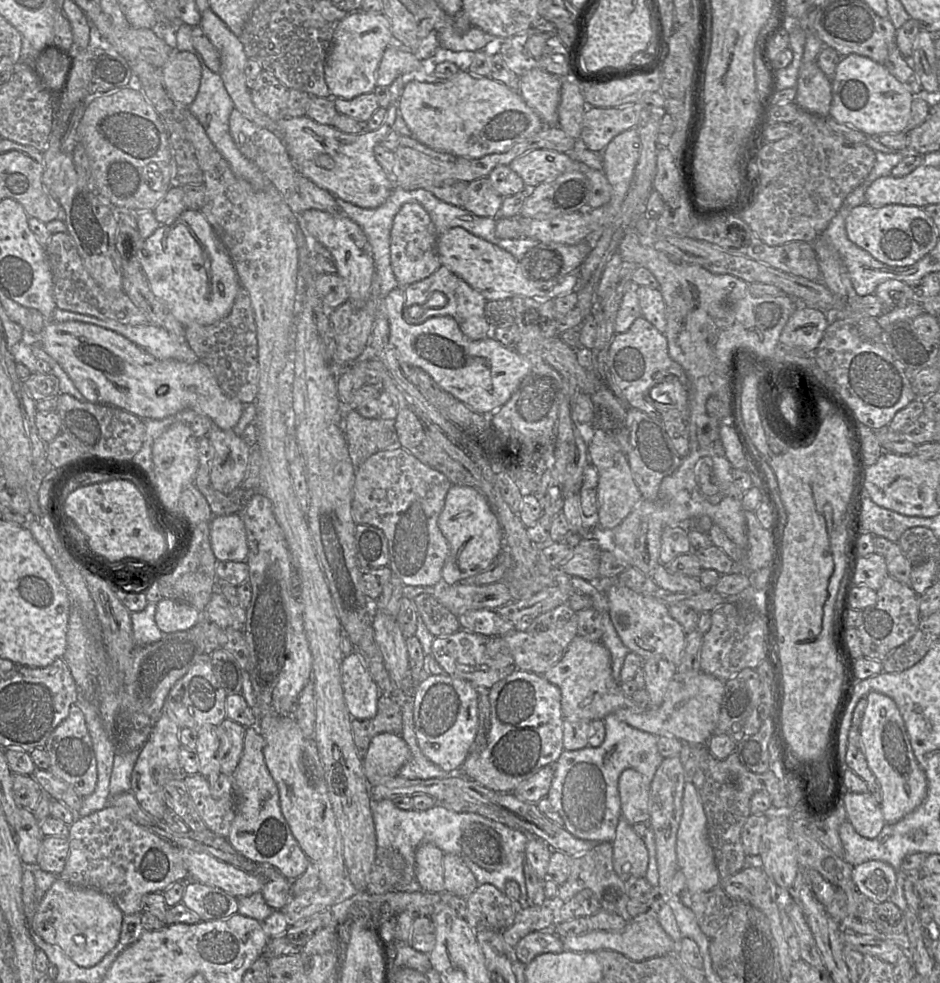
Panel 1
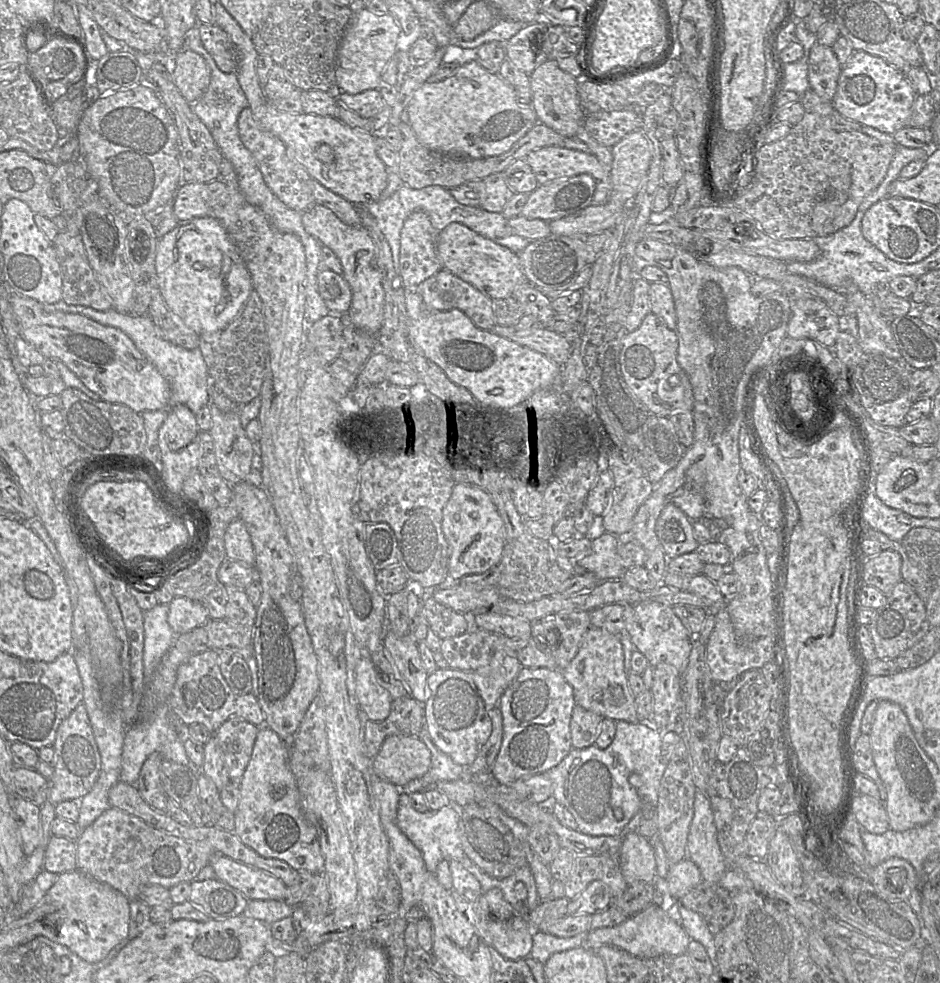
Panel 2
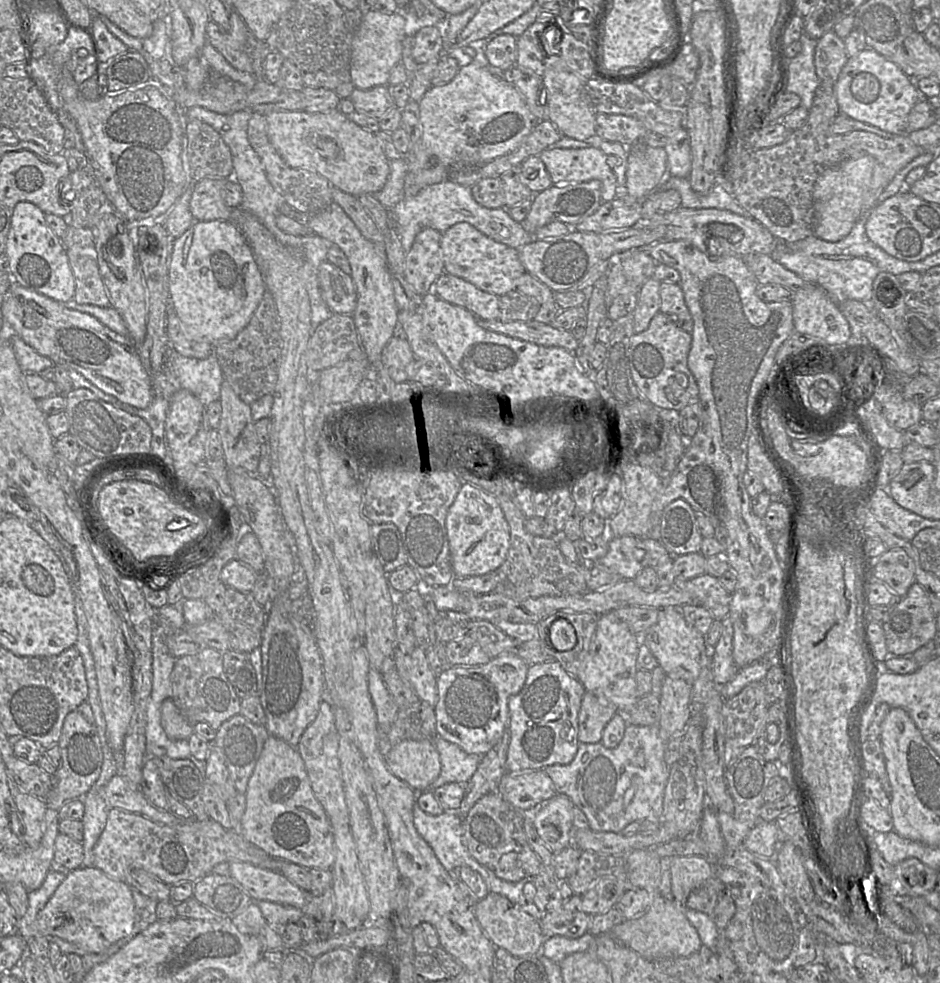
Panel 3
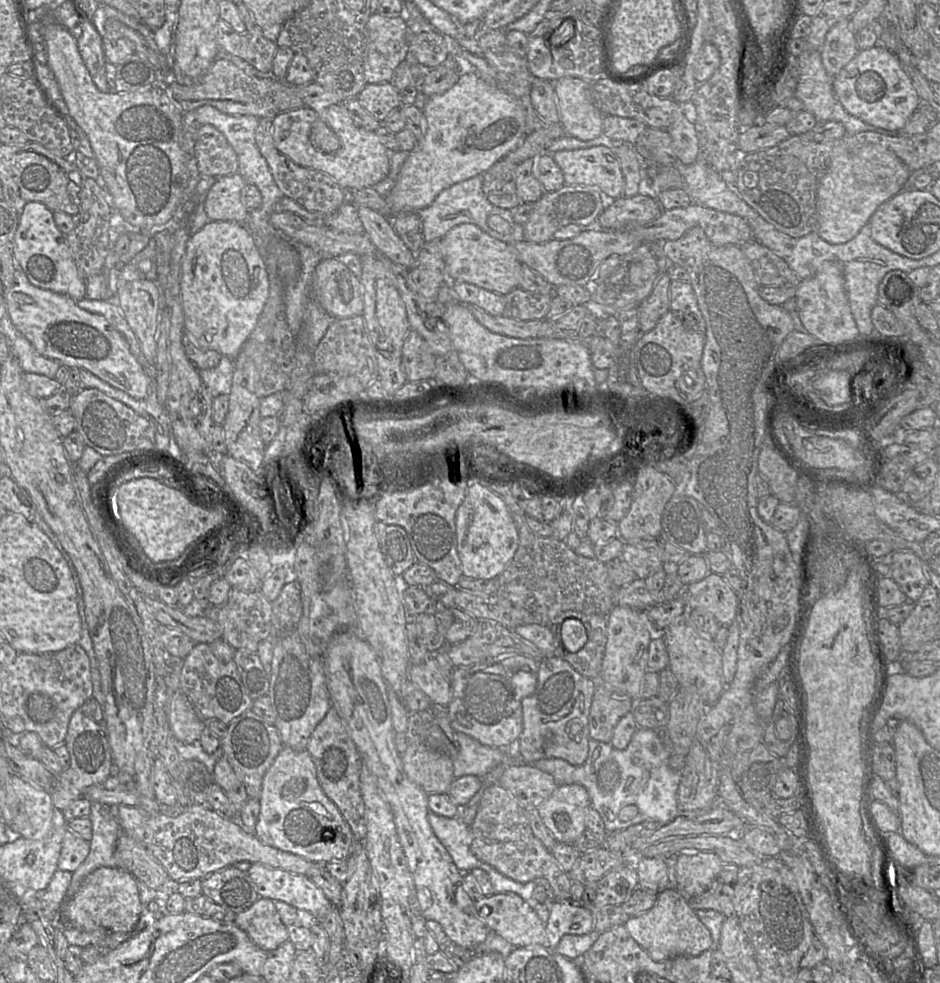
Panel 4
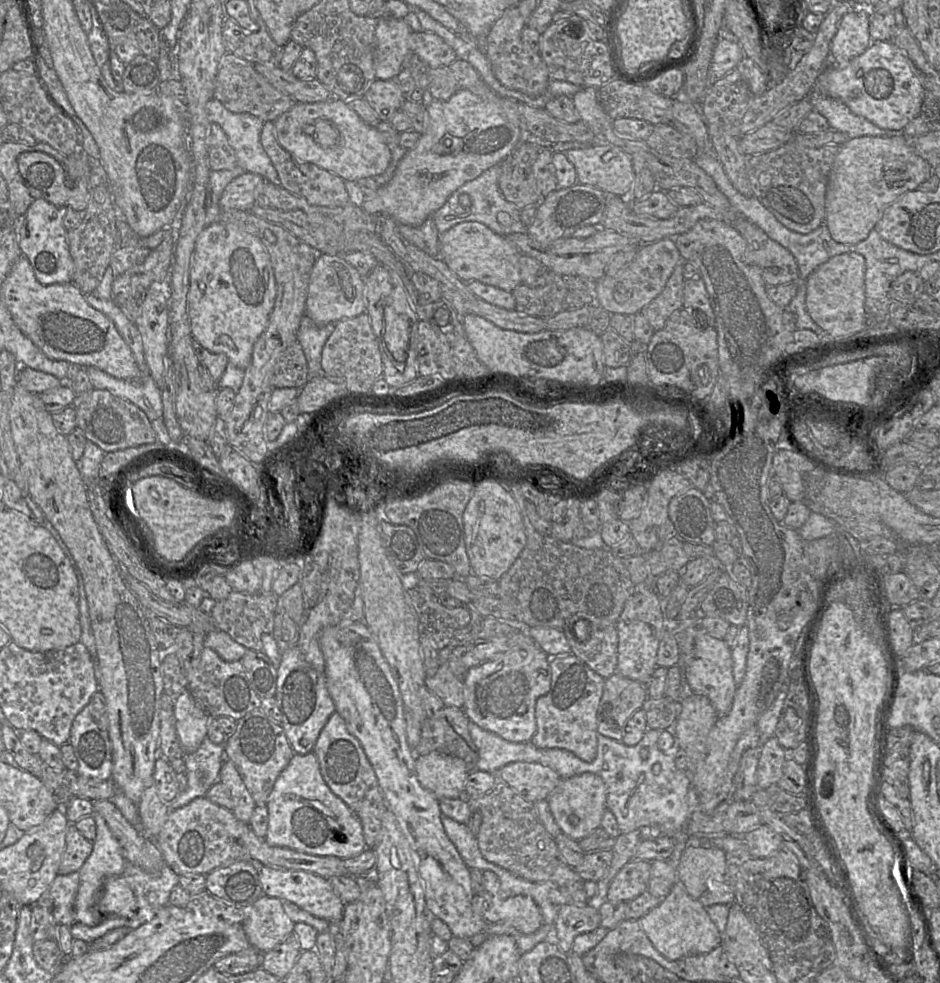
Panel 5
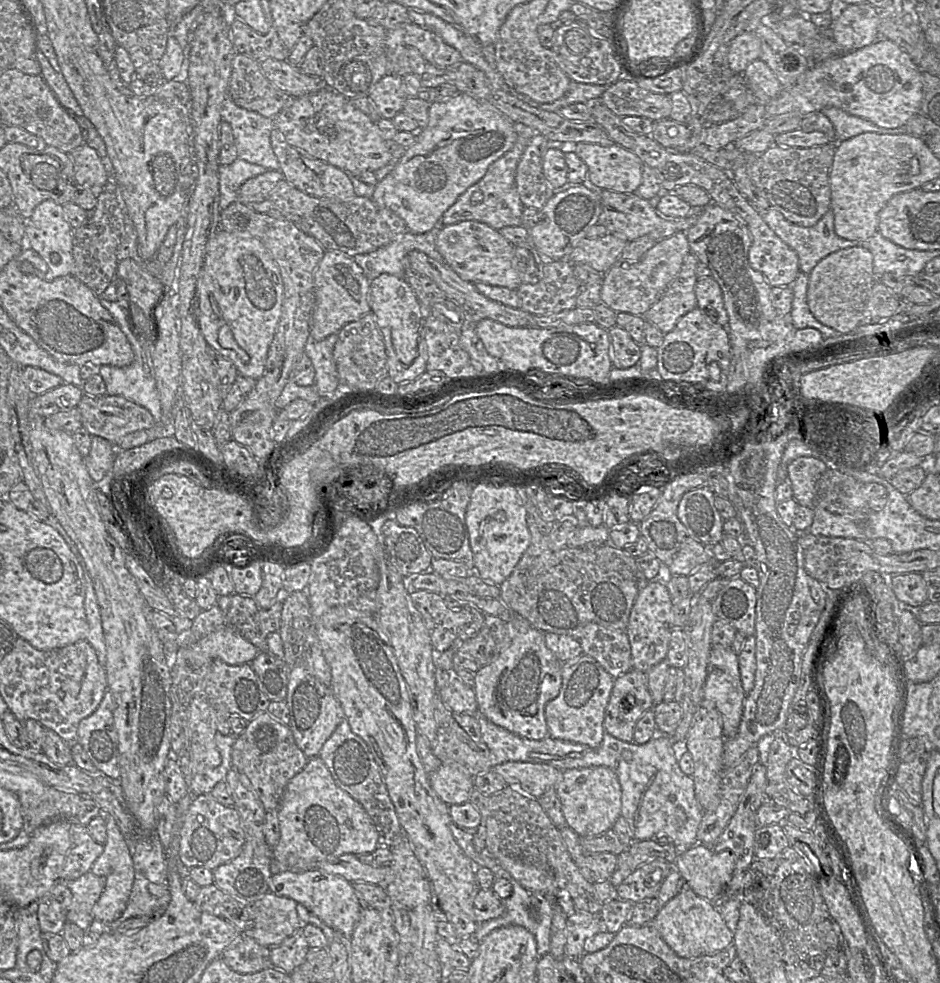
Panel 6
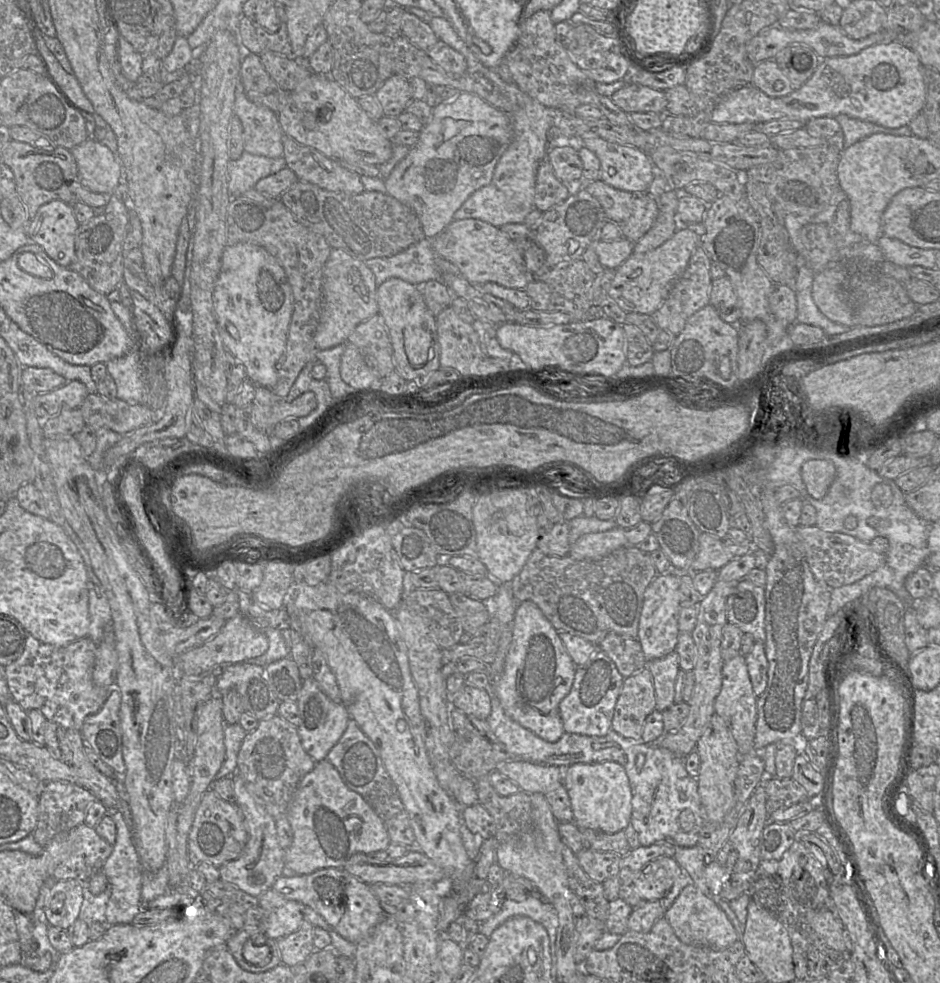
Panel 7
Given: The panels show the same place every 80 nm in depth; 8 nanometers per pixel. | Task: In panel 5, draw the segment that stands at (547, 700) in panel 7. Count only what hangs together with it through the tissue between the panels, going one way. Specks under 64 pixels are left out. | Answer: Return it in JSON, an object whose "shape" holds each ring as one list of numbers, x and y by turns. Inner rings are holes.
{"shape":[[538,646,512,650,469,668,462,679,462,711,471,723,513,743,530,742,537,731,535,706,551,684,550,657]]}

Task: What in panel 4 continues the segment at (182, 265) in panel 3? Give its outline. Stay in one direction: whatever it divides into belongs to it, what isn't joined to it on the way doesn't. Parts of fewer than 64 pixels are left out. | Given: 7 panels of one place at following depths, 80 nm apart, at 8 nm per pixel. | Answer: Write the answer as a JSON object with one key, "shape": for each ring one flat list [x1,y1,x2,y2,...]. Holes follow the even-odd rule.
{"shape":[[210,221,189,237,181,264,180,297,185,333,193,343,234,360,269,297,264,258,244,224]]}

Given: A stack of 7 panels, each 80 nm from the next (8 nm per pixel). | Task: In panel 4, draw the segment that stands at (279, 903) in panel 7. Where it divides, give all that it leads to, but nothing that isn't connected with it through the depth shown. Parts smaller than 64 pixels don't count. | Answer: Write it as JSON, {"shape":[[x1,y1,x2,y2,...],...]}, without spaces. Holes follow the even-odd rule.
{"shape":[[257,899,249,908,235,915,234,923,264,951,272,951,289,939,287,926,281,921,271,899]]}

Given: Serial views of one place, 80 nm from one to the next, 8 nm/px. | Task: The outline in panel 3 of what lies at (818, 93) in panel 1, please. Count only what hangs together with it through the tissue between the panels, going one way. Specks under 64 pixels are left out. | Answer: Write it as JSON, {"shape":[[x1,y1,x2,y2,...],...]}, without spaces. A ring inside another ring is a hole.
{"shape":[[832,29,817,40,814,53,814,65,820,85,835,86,842,68,848,62,844,39]]}

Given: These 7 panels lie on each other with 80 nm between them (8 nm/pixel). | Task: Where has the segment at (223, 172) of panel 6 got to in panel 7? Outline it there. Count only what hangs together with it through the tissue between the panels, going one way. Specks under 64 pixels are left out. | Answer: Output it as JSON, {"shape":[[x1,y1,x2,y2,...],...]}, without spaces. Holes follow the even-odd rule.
{"shape":[[244,152,228,165,228,192,231,198,240,197,245,191,253,189,262,178,286,168,281,156,268,158]]}

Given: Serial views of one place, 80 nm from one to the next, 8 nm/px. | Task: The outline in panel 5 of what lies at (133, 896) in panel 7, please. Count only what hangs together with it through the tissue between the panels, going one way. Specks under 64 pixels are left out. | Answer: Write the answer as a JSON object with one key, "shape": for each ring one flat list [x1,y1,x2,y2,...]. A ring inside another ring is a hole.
{"shape":[[96,811,93,812,92,817,96,824,96,837,92,842,93,850,90,856,78,871,80,884,74,902,76,923,88,926,98,925,104,918,98,908,104,881,112,876,123,875,127,863,122,855,118,841,110,830,105,818]]}

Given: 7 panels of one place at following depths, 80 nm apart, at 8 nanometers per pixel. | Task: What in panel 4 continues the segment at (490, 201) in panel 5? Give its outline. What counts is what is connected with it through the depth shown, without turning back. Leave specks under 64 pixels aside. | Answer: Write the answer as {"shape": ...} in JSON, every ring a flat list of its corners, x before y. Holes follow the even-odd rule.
{"shape":[[483,174,456,183,441,191,430,206,419,211,418,215,421,218,425,242,441,239,450,229,463,223,475,224,493,238,509,244,525,240,524,225,514,220,513,210,500,208,491,204,483,192,482,186],[492,215,499,215,506,220,511,227,510,233,501,234,492,229,488,224,488,219]]}

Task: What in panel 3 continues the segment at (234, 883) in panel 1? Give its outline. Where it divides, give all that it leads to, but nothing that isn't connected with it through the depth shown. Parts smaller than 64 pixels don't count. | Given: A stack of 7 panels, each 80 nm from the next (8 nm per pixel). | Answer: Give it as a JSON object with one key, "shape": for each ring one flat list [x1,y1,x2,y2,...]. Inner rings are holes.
{"shape":[[232,861,228,874,243,886,252,901,273,901,302,909,310,898,278,871]]}

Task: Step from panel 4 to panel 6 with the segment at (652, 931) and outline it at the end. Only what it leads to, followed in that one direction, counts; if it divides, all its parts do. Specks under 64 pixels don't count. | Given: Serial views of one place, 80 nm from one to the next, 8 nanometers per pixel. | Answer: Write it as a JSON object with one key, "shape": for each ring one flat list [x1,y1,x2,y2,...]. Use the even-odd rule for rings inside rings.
{"shape":[[686,883,675,897,663,905,652,922,662,939,682,958,713,955,733,944,734,932,727,927,718,907,695,894]]}

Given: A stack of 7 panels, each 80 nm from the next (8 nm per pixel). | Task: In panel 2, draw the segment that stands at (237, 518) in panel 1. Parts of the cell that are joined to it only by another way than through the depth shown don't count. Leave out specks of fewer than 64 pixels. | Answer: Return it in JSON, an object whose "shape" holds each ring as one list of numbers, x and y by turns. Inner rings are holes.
{"shape":[[238,518,232,521,224,534,226,558,247,566,254,566,255,552,244,522]]}

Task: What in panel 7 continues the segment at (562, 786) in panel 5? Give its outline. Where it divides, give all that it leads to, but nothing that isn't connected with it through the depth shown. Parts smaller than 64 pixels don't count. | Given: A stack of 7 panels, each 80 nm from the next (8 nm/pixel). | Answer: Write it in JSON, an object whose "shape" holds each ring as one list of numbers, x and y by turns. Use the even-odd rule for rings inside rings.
{"shape":[[613,761,576,763,562,770,562,784,570,798,573,822,580,829,616,833,630,825,632,792,628,776,621,764]]}

